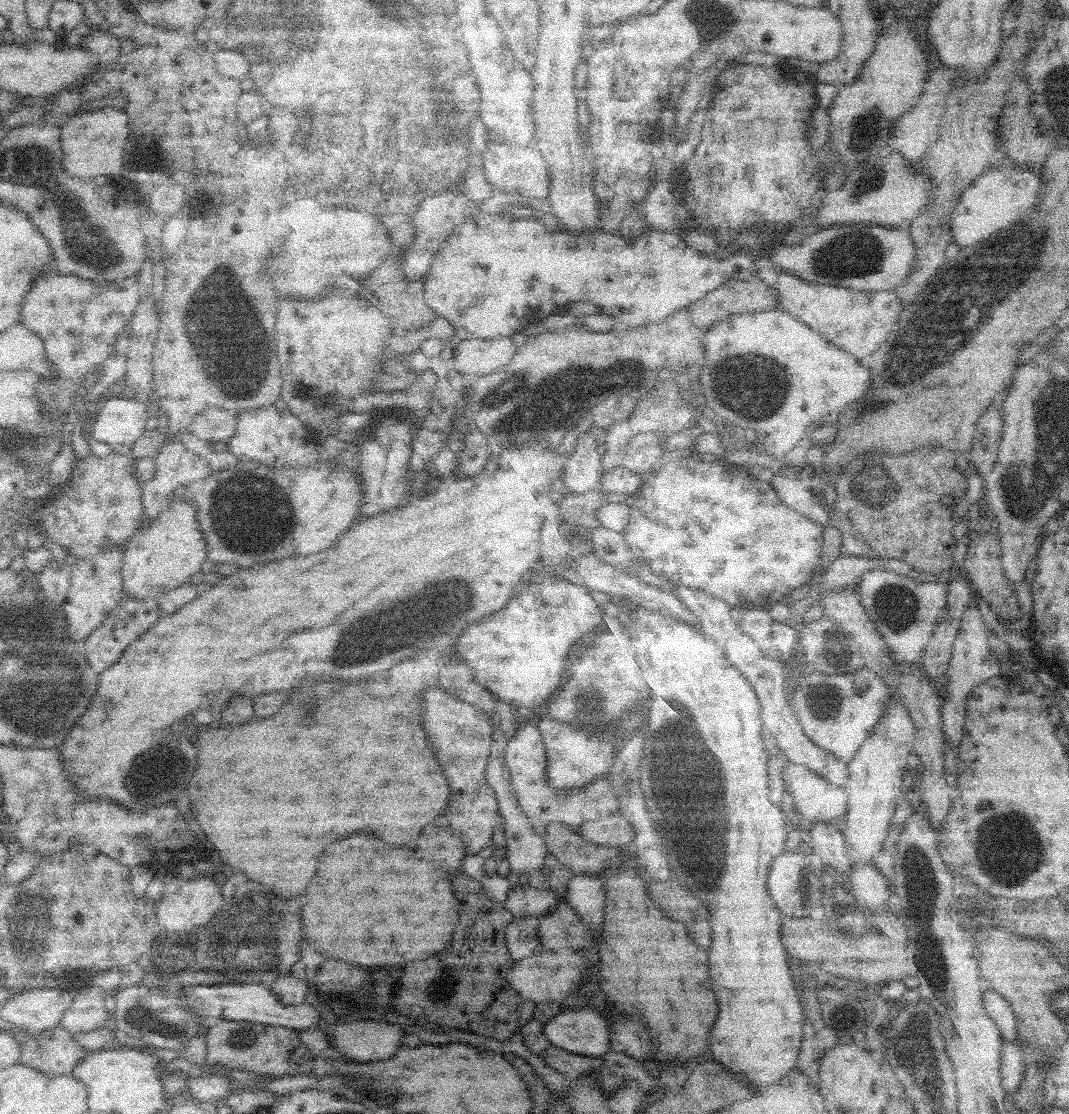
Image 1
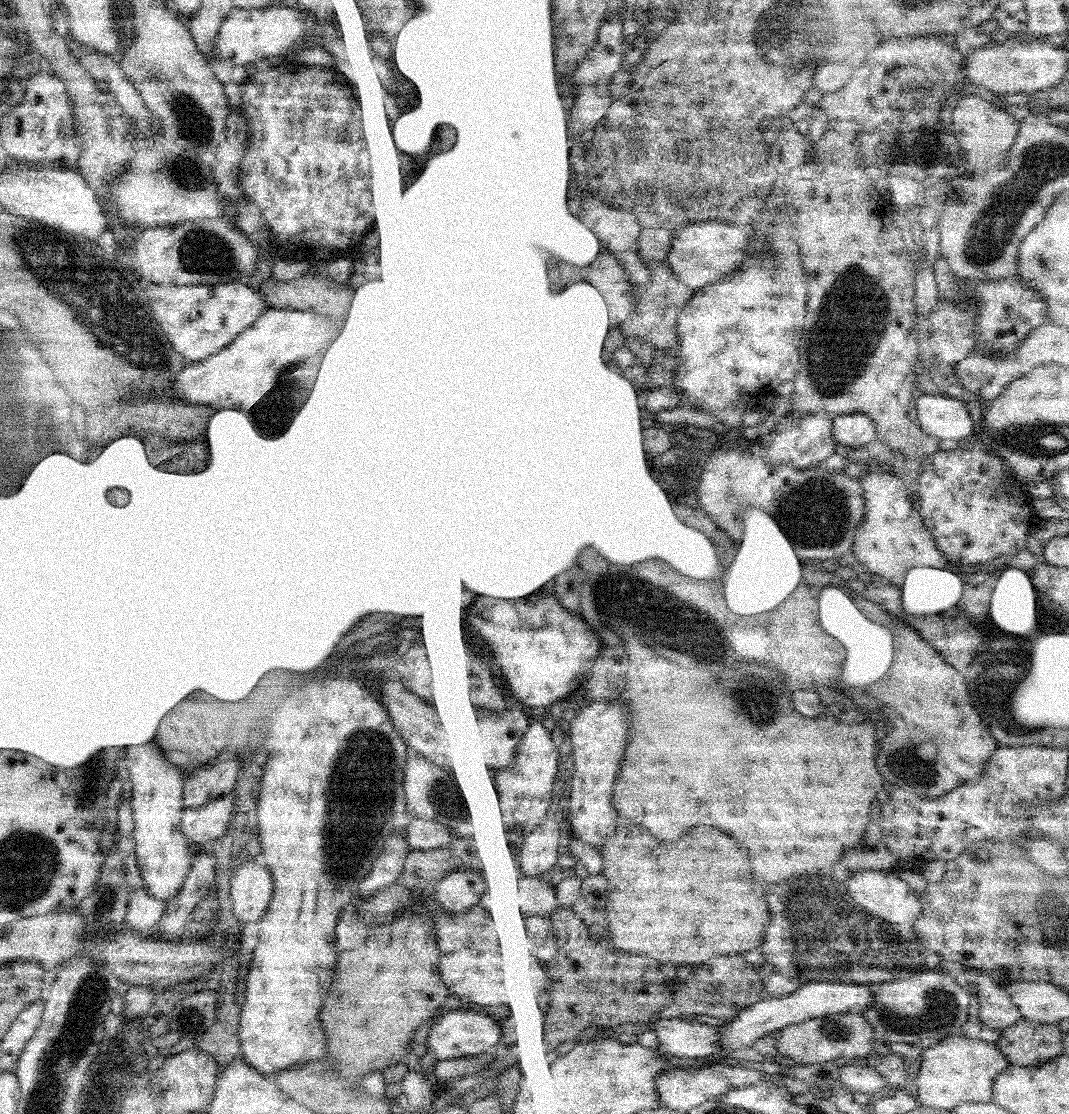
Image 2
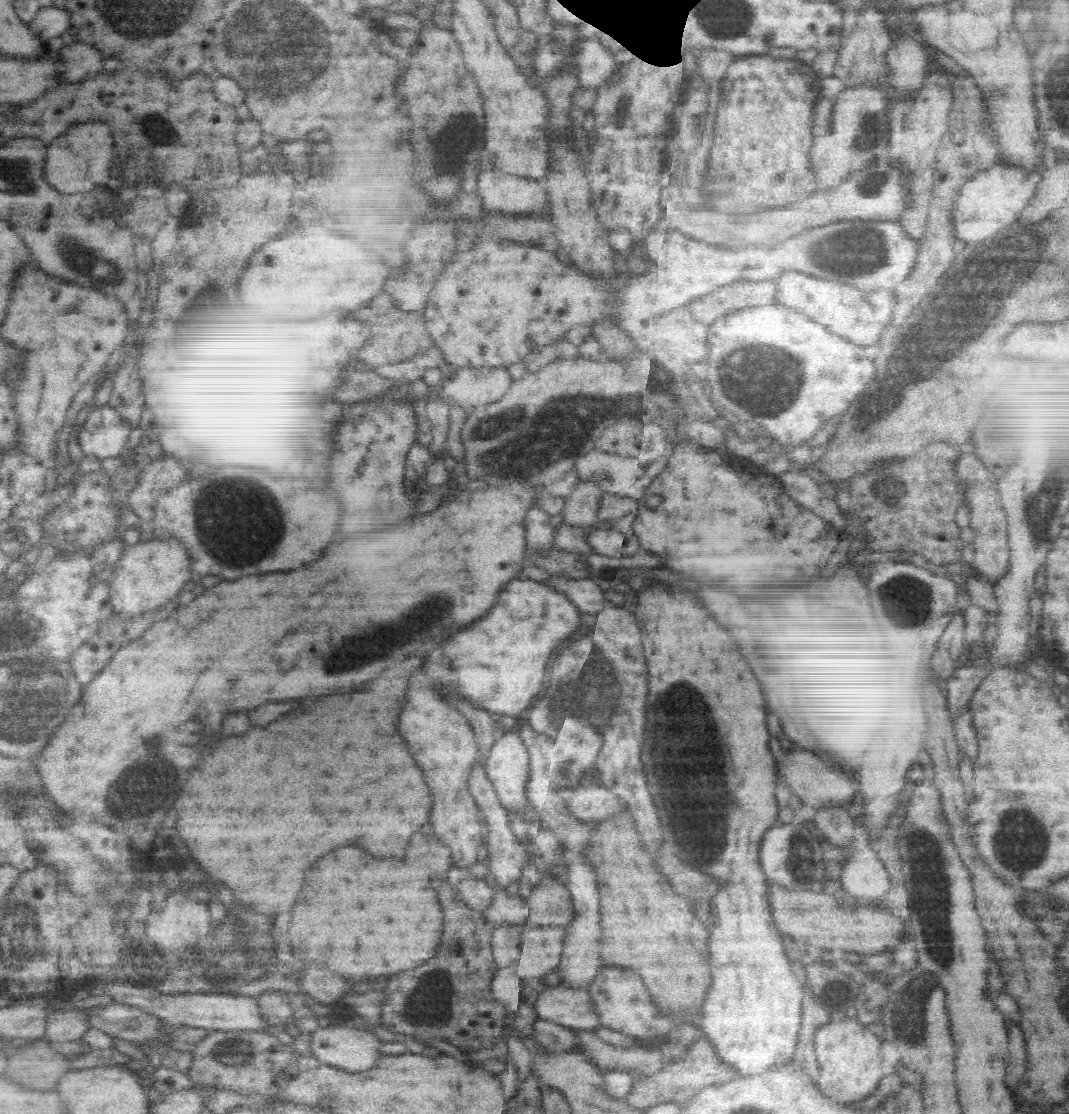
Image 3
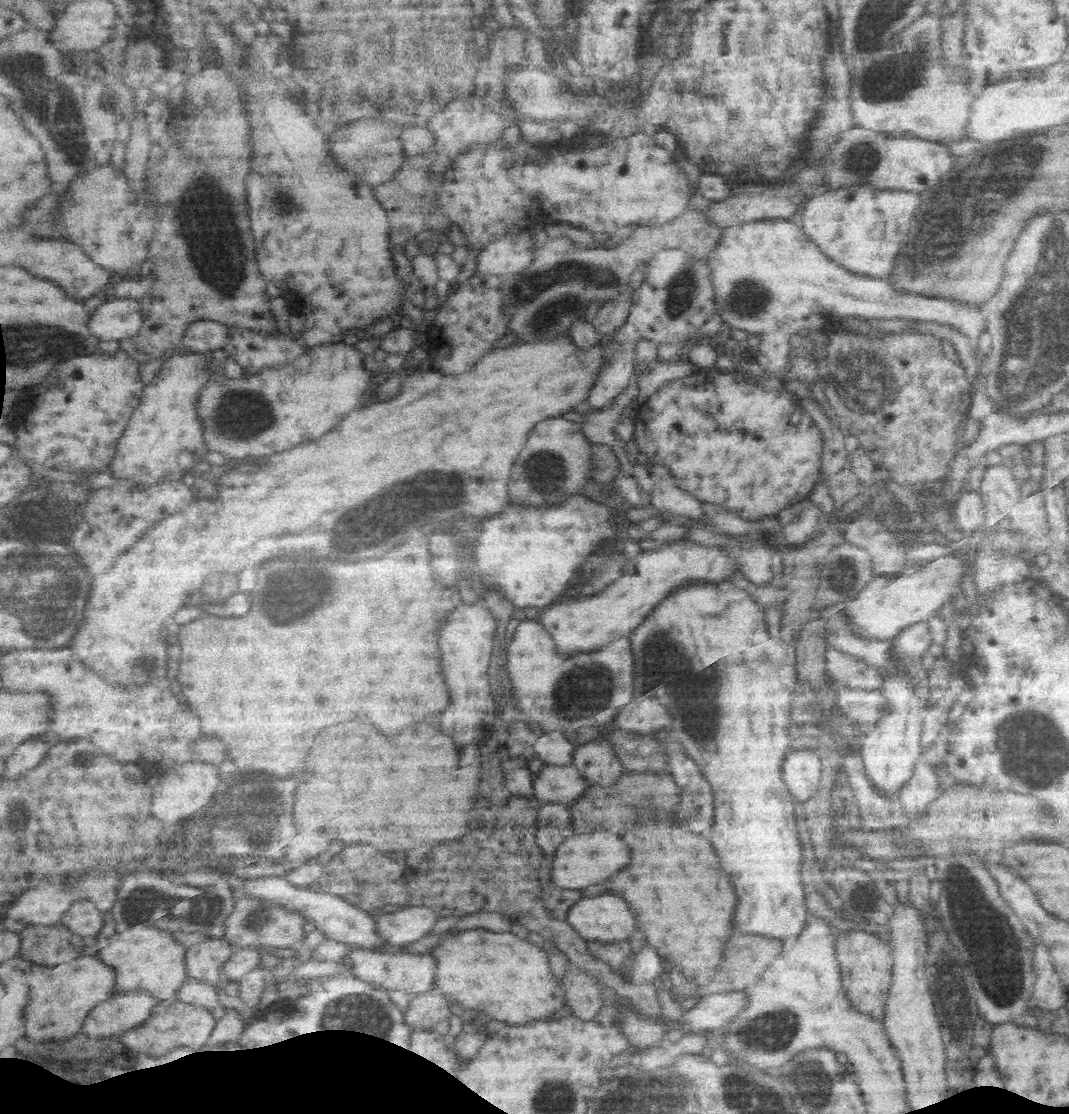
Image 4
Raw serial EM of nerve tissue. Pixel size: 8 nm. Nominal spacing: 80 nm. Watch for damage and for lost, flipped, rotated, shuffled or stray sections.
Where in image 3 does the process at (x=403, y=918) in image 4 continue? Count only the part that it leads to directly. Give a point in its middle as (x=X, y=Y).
(x=352, y=1049)

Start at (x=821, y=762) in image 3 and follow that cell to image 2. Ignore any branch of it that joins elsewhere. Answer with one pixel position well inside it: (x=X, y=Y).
(x=204, y=825)

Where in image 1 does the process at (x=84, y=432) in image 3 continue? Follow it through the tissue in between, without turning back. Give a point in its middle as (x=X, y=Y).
(x=120, y=421)

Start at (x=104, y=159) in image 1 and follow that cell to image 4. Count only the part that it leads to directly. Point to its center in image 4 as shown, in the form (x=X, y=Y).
(x=88, y=23)

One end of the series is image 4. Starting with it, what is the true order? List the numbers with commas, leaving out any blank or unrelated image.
4, 2, 1, 3

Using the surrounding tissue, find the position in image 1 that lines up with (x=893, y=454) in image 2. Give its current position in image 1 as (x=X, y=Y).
(x=176, y=454)

